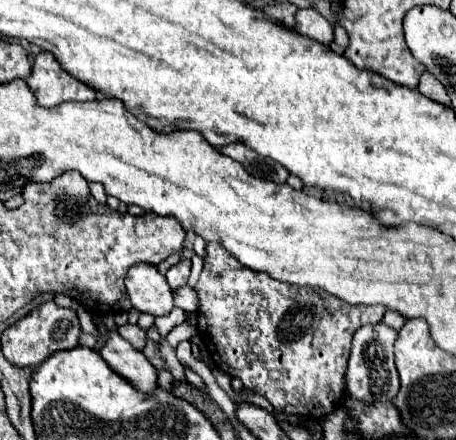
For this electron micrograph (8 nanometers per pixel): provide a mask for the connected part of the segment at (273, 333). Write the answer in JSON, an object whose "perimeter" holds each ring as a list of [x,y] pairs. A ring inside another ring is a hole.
{"perimeter":[[[207,242],[205,252],[203,272],[195,286],[199,296],[197,332],[219,370],[265,396],[279,412],[297,414],[299,418],[323,418],[333,412],[343,398],[343,374],[347,370],[351,338],[363,324],[381,322],[385,306],[353,306],[325,290],[293,286],[273,280],[267,274],[257,274],[219,246],[219,242]]]}

